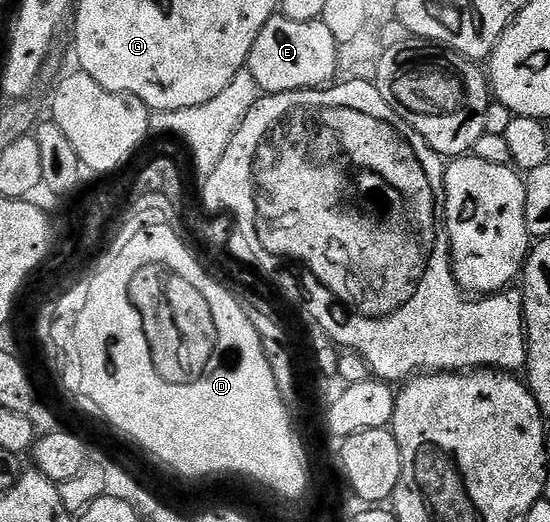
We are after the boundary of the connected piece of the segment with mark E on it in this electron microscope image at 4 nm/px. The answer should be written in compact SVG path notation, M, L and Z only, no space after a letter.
M277 16L268 21L262 32L258 32L258 40L254 40L254 48L250 48L246 69L254 80L258 80L258 88L264 94L324 88L337 77L340 50L341 47L334 40L334 32L326 28L323 20L299 23Z

